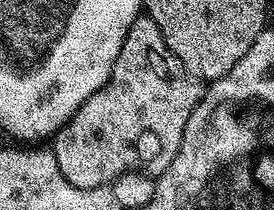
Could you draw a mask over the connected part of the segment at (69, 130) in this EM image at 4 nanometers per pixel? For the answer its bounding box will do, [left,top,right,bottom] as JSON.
[53,18,205,177]

